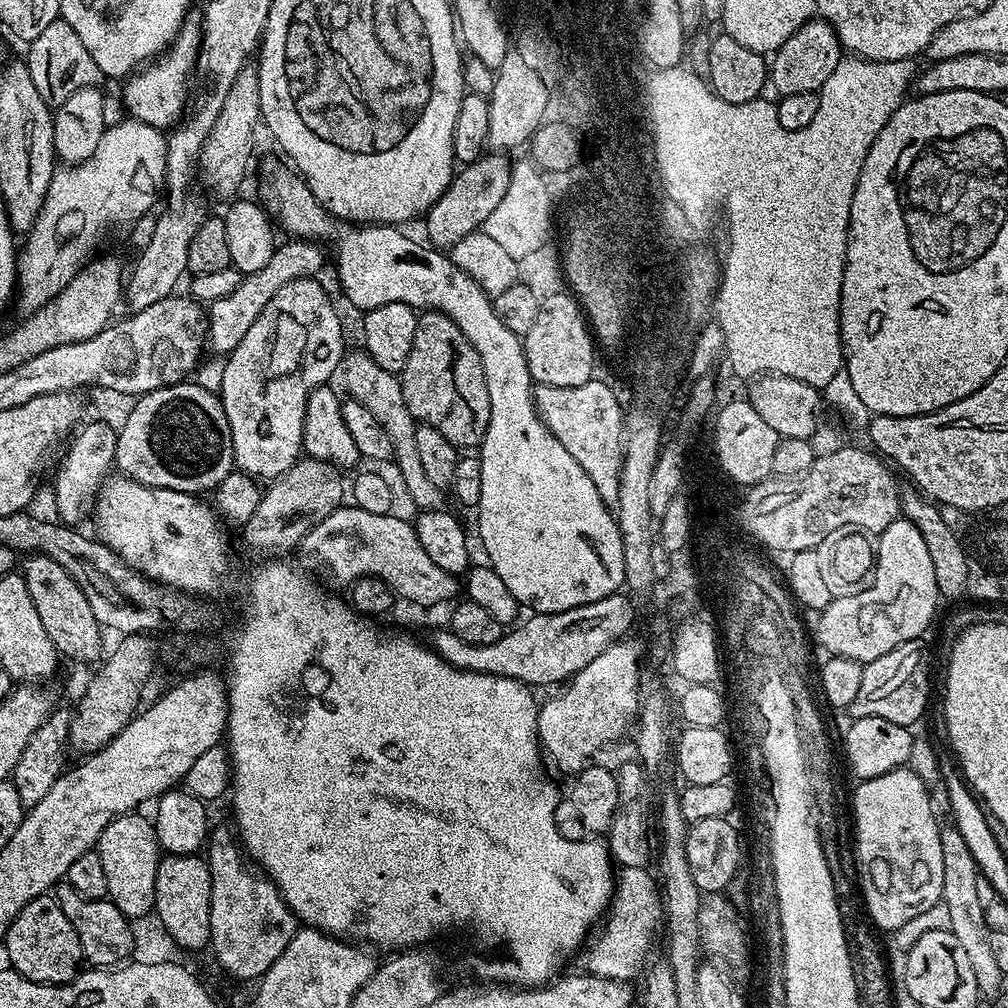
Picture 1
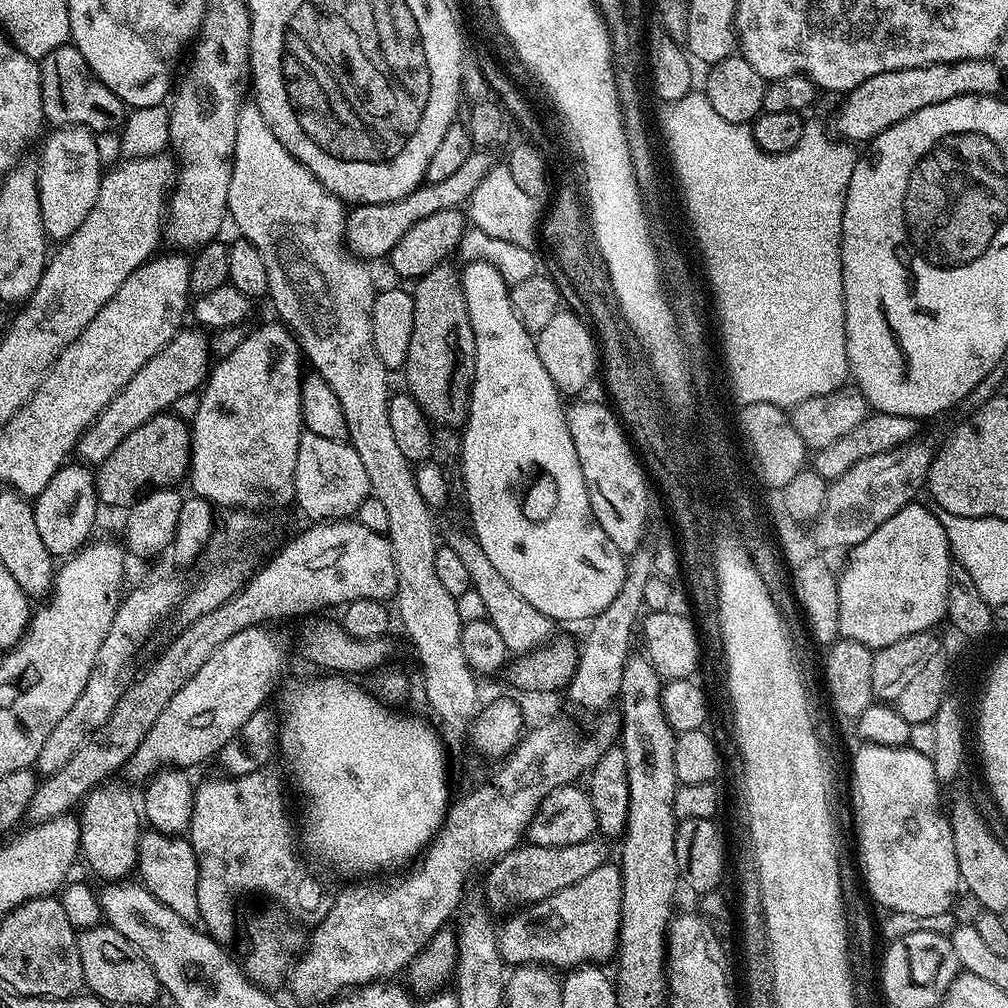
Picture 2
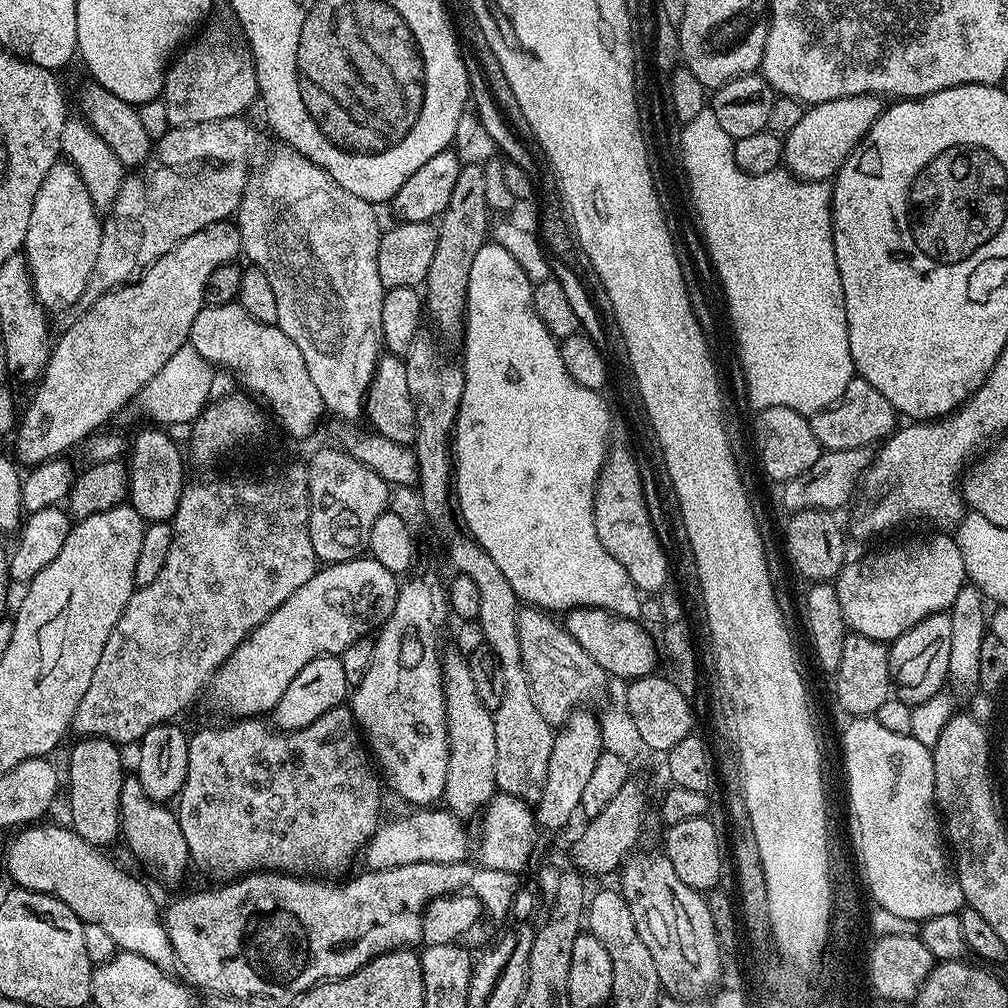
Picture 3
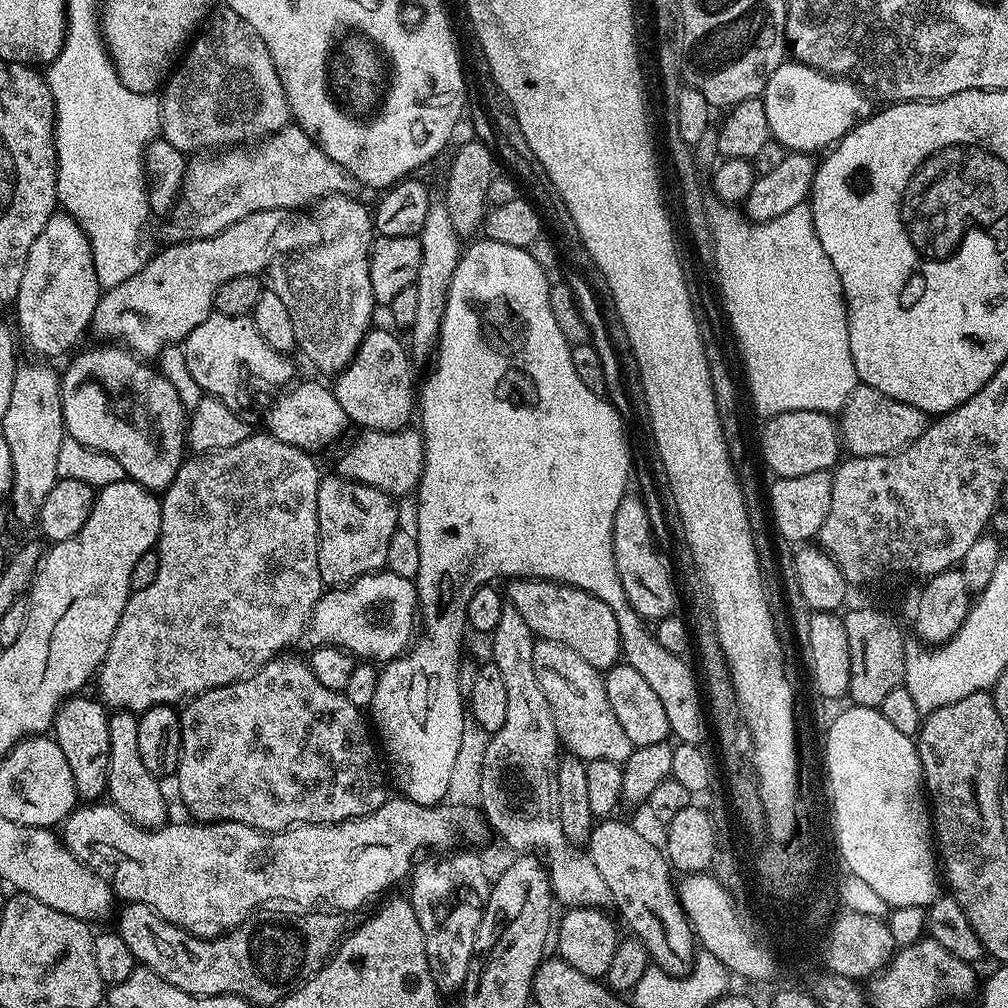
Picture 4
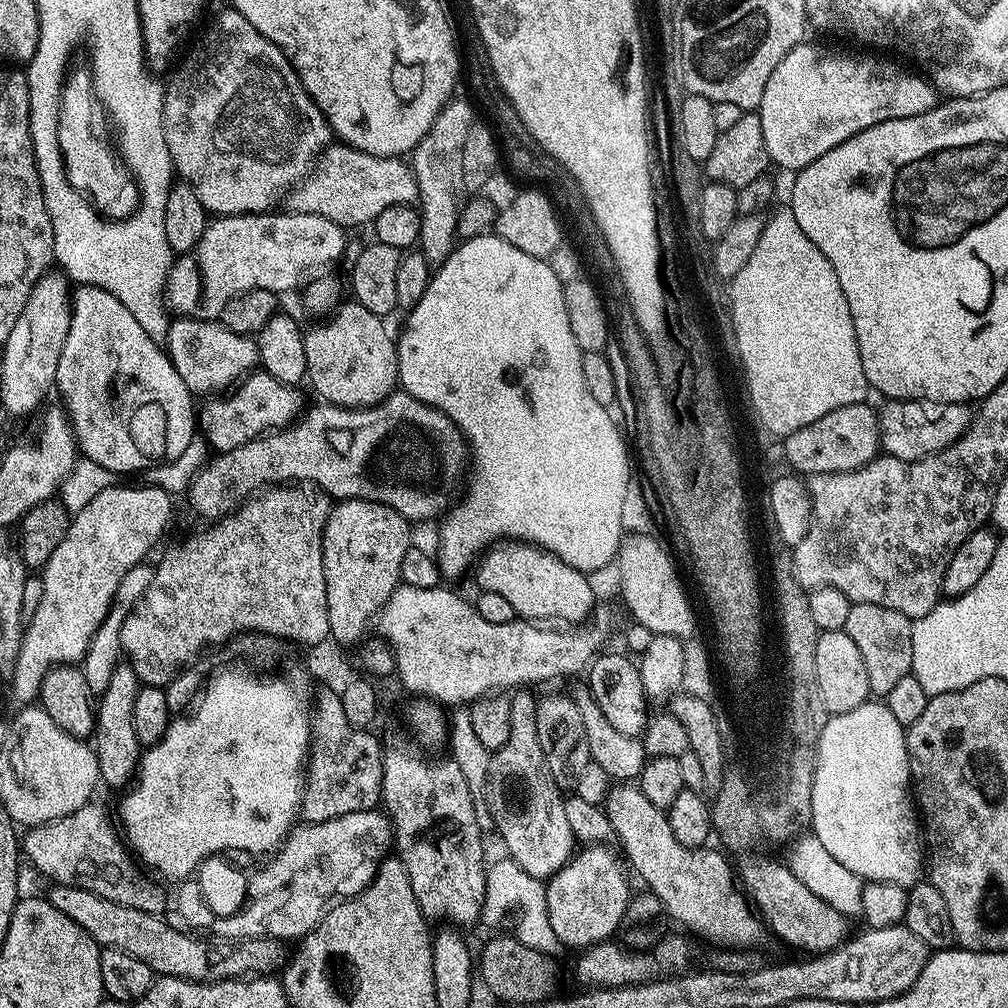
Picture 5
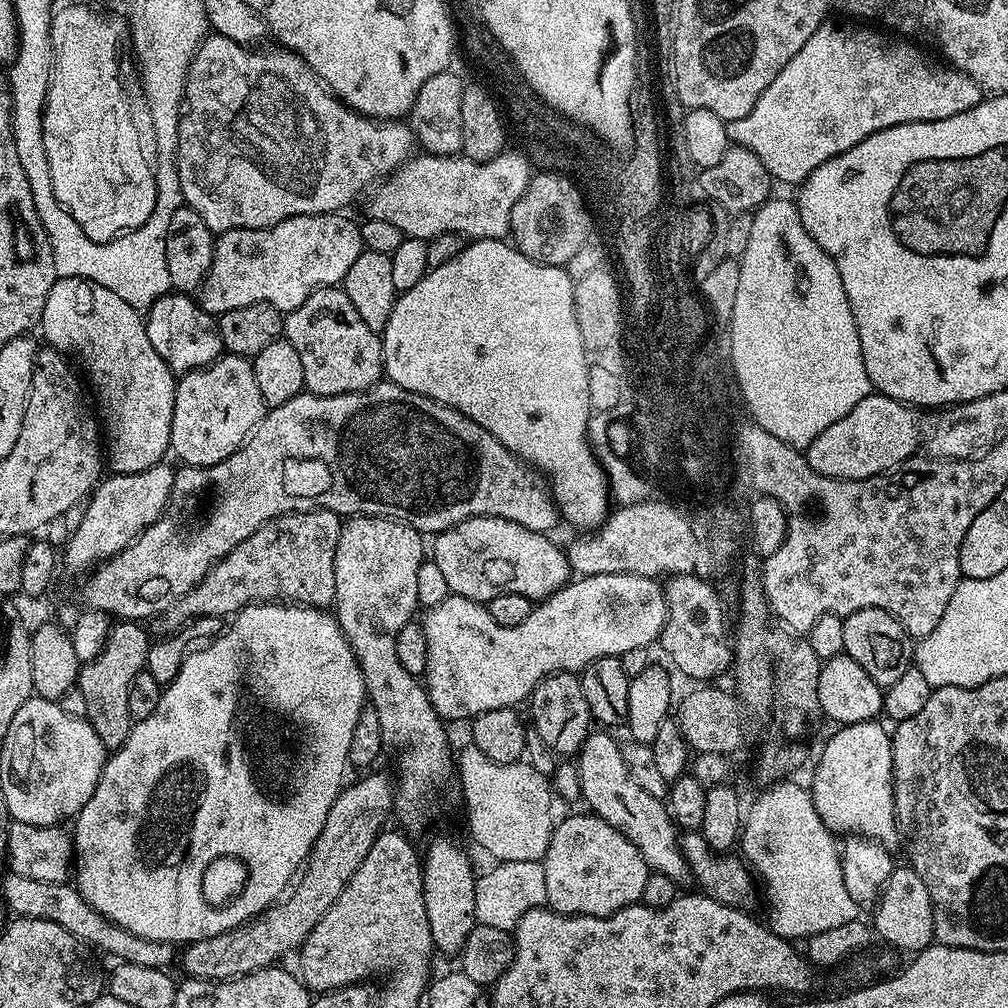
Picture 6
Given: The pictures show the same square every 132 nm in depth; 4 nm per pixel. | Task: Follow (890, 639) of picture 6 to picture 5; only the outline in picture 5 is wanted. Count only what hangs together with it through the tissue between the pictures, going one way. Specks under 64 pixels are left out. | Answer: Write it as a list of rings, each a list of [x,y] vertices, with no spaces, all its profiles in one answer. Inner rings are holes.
[[[853,604],[850,615],[846,617],[843,632],[854,638],[854,646],[862,653],[862,663],[866,665],[866,678],[870,678],[870,693],[887,698],[890,689],[912,670],[912,621],[898,610],[873,604]]]

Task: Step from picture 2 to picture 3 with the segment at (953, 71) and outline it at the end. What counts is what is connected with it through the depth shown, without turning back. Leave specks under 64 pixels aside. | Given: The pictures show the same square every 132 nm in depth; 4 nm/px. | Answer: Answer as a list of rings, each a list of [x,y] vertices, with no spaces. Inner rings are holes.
[[[851,96],[834,98],[830,102],[805,107],[794,128],[783,137],[783,167],[798,180],[831,181],[846,158],[860,144],[860,140],[874,126],[882,111],[878,96]]]

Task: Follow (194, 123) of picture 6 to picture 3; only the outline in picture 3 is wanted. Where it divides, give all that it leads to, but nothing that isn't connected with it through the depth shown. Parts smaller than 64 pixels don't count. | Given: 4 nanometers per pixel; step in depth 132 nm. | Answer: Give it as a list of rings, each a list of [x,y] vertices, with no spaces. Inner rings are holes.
[[[207,28],[169,63],[168,71],[164,74],[162,99],[169,125],[214,122],[214,118],[244,116],[247,108],[257,103],[258,89],[253,61],[241,45],[240,49],[232,41],[226,29]]]

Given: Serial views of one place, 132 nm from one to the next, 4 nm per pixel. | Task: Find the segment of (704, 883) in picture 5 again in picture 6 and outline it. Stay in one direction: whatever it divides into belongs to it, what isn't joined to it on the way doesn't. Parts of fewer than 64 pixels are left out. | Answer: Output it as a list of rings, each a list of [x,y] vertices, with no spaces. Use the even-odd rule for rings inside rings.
[[[593,730],[579,750],[578,767],[582,782],[580,795],[583,803],[588,803],[595,815],[601,816],[606,822],[610,822],[610,826],[630,838],[630,842],[638,846],[638,854],[642,854],[652,872],[664,874],[677,882],[688,880],[688,863],[680,852],[678,825],[672,818],[669,805],[638,786],[623,760],[621,745],[616,744],[611,735],[615,736],[608,730]]]

